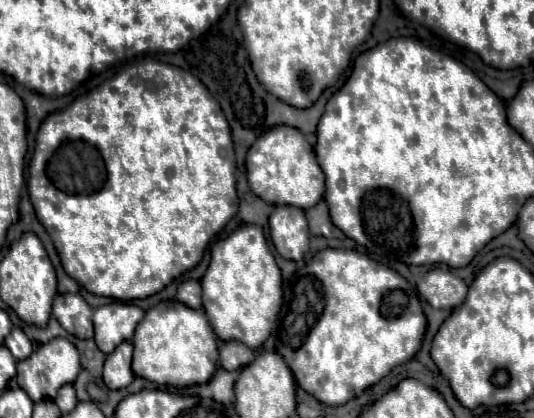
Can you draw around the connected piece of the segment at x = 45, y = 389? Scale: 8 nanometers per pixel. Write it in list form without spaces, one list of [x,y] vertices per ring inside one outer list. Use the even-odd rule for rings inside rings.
[[[56,337],[46,345],[38,347],[28,359],[18,363],[18,385],[32,397],[32,401],[54,399],[62,385],[74,383],[78,373],[80,373],[80,355],[76,345],[64,337]]]

